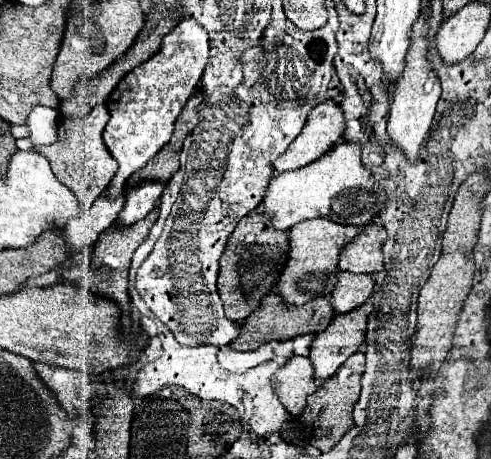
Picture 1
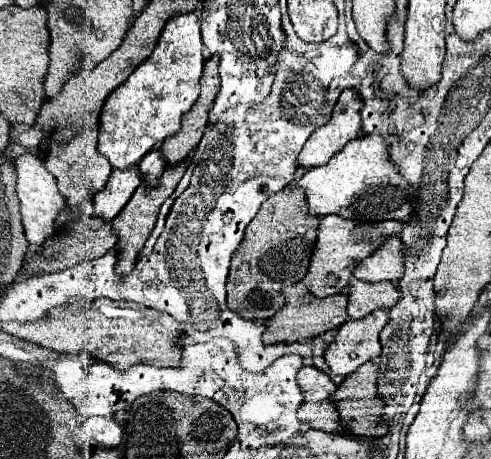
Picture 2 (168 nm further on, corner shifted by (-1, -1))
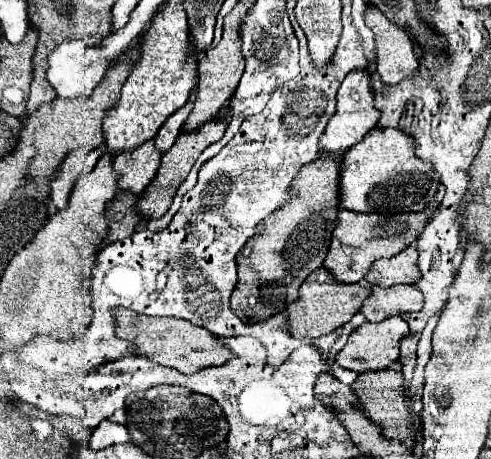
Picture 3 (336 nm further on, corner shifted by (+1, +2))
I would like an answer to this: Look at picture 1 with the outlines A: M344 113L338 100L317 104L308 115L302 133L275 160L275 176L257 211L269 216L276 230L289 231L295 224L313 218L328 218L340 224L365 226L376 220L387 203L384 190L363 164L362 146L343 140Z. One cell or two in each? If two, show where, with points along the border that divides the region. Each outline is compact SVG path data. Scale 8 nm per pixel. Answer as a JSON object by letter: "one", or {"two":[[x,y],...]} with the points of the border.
{"A":{"two":[[342,140],[336,142],[321,156],[306,165],[275,173]]}}

